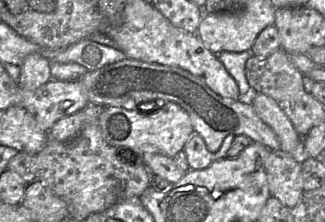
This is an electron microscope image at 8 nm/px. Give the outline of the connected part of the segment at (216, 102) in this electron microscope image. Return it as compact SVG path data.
M126 58L100 69L88 71L74 81L82 82L87 92L88 103L103 107L121 106L139 110L154 109L154 106L163 102L178 104L189 115L194 133L203 138L211 152L218 151L228 135L247 136L270 151L280 149L277 135L256 114L250 102L224 98L211 90L202 79L179 67Z

